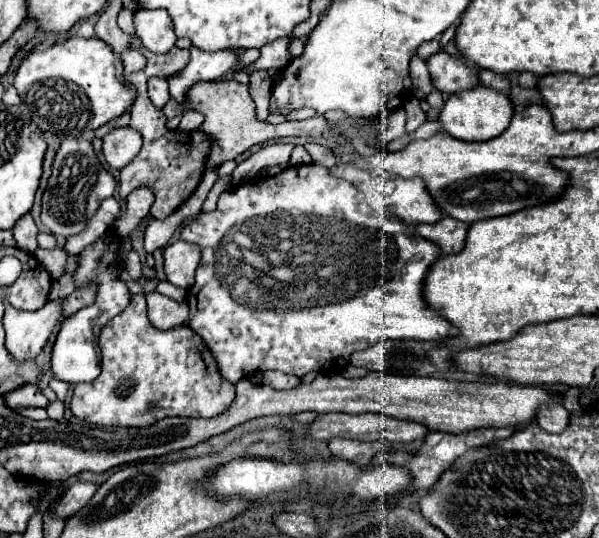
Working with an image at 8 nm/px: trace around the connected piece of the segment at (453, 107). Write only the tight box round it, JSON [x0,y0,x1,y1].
[438,85,514,141]

